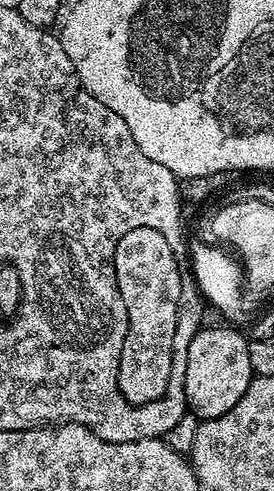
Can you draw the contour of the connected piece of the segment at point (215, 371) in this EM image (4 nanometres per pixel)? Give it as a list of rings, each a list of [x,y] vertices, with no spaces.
[[[233,327],[199,330],[190,341],[184,374],[184,401],[187,410],[201,421],[217,419],[234,409],[254,378],[245,332],[235,331]]]

